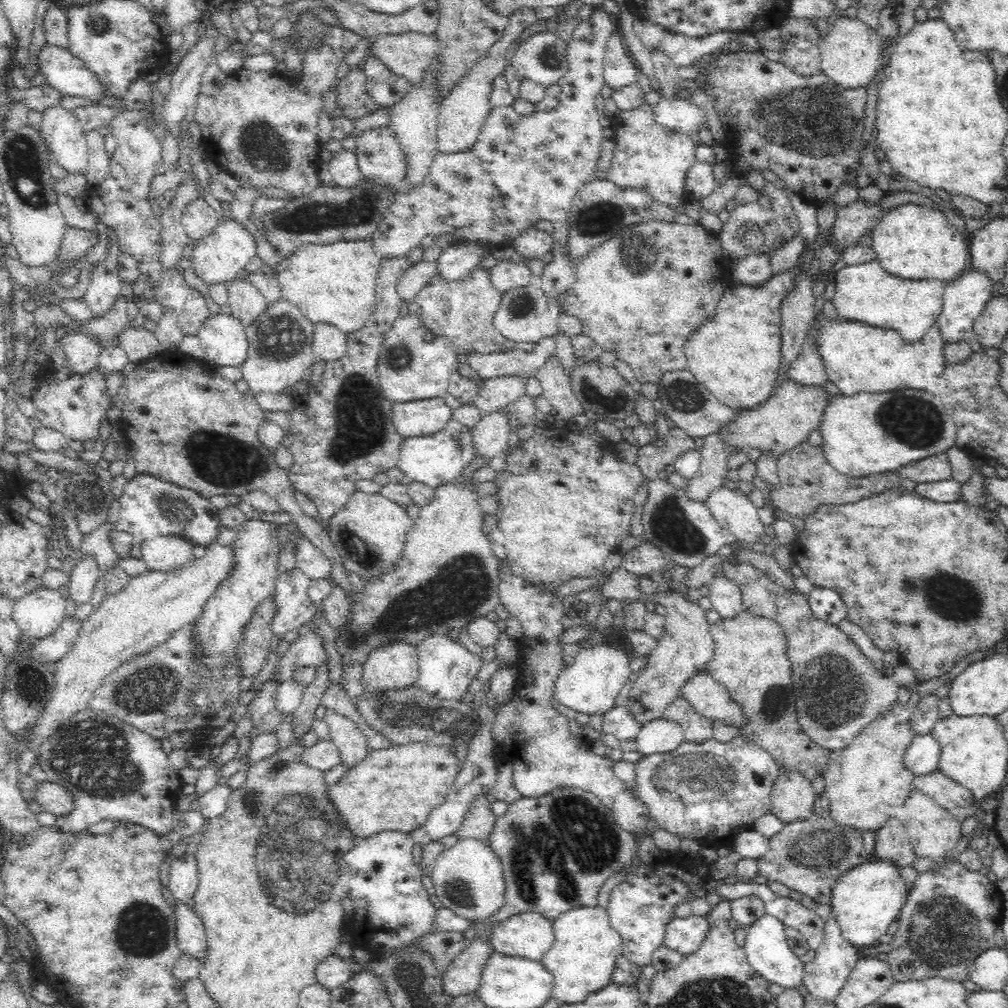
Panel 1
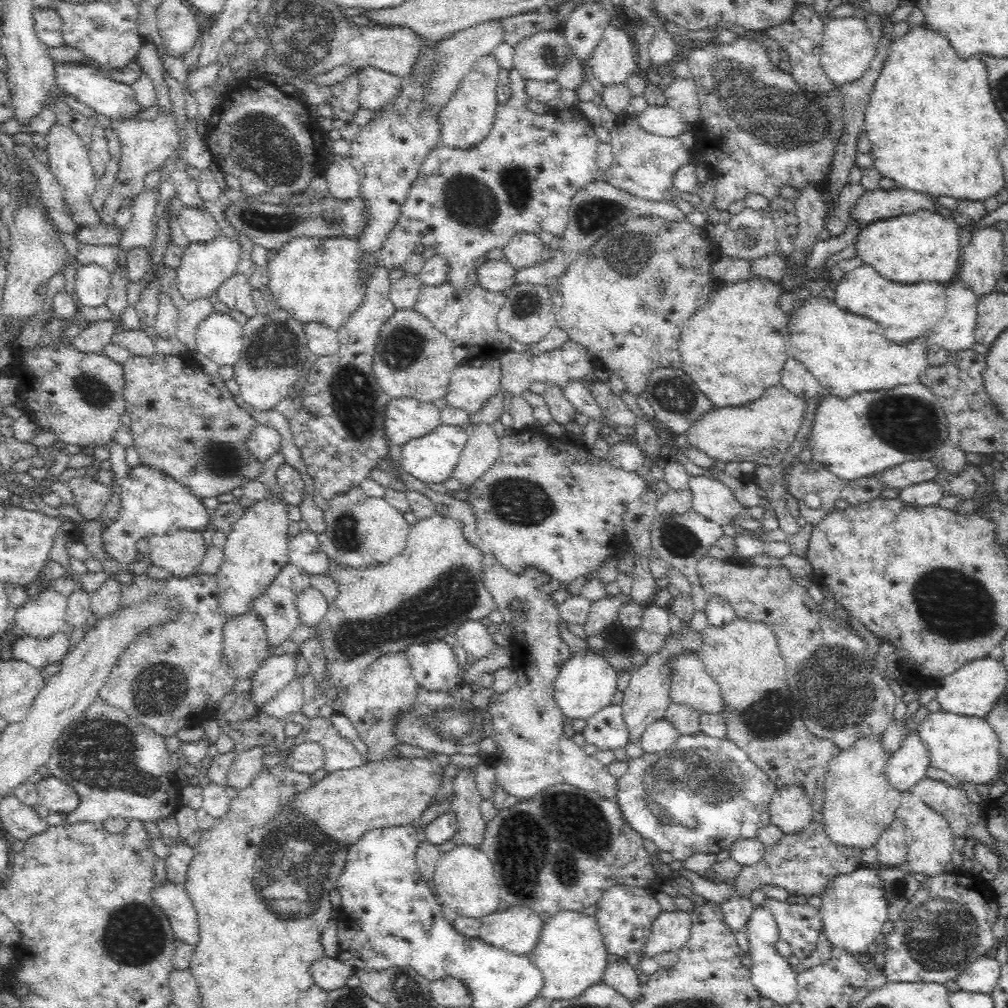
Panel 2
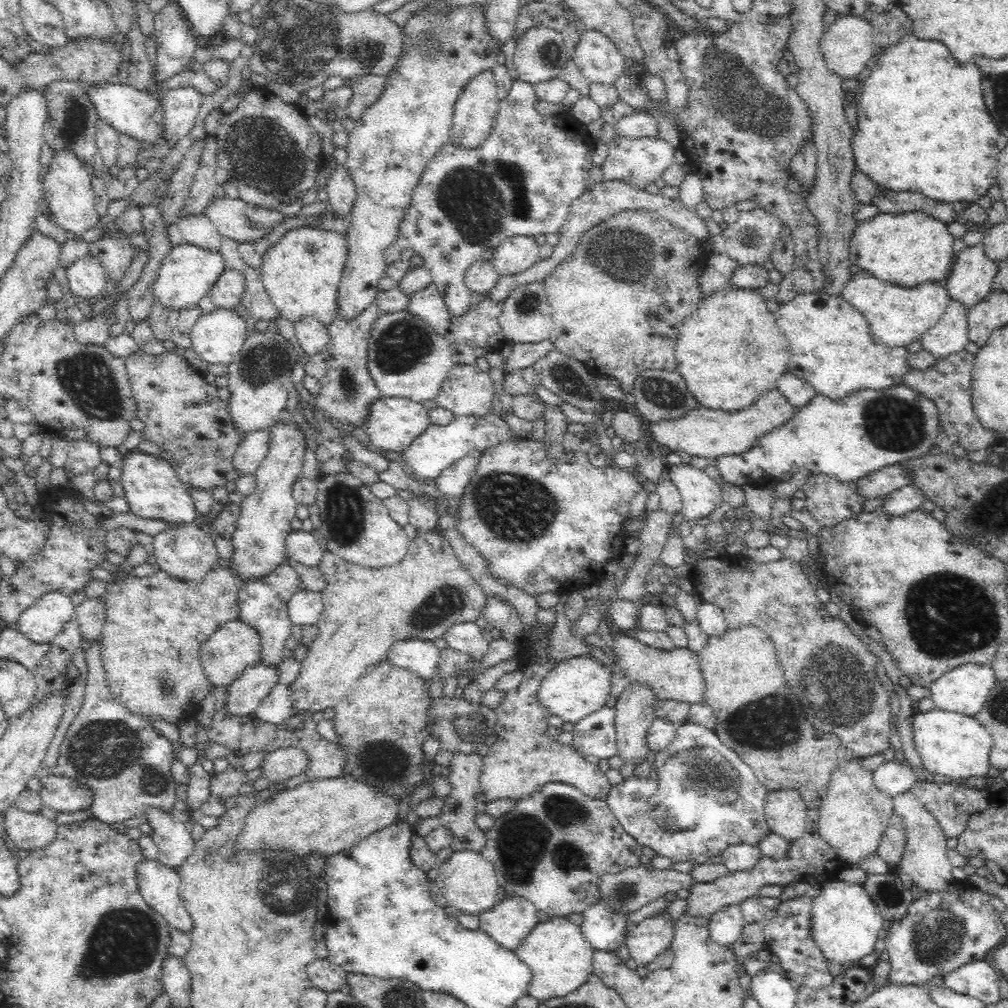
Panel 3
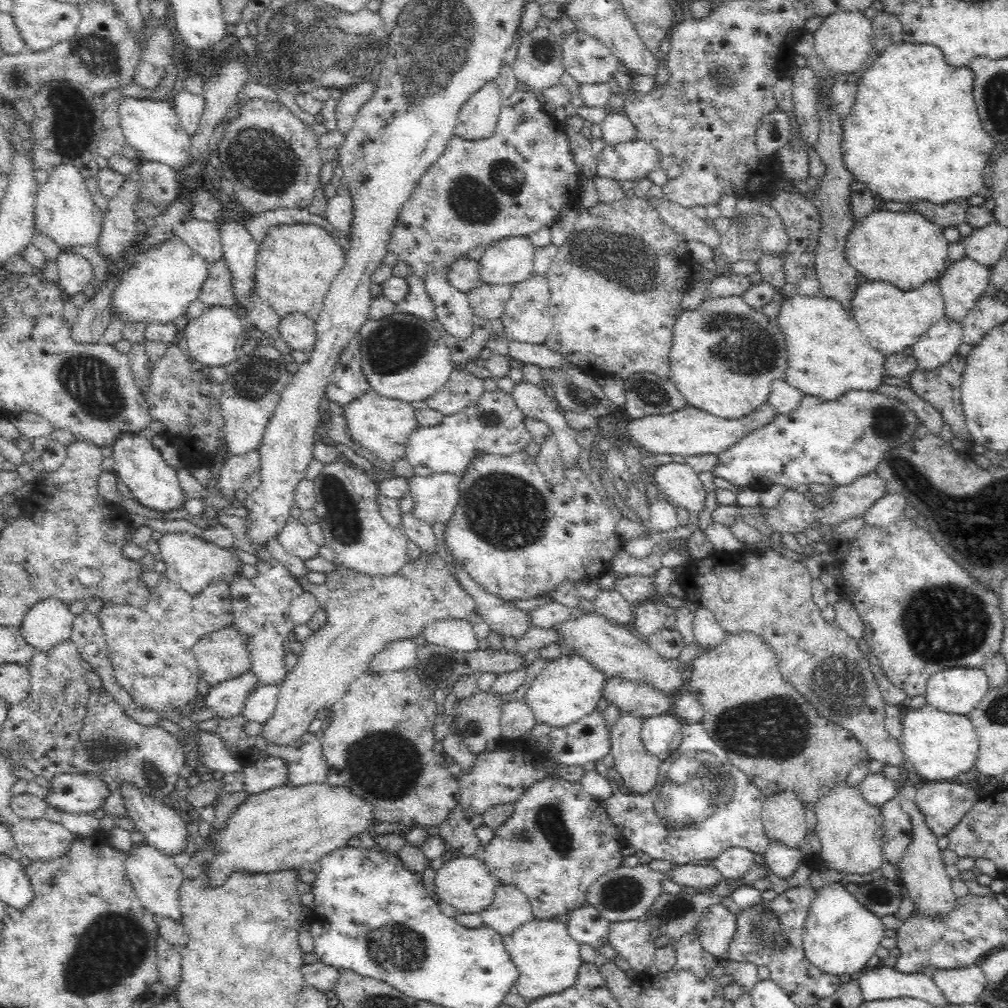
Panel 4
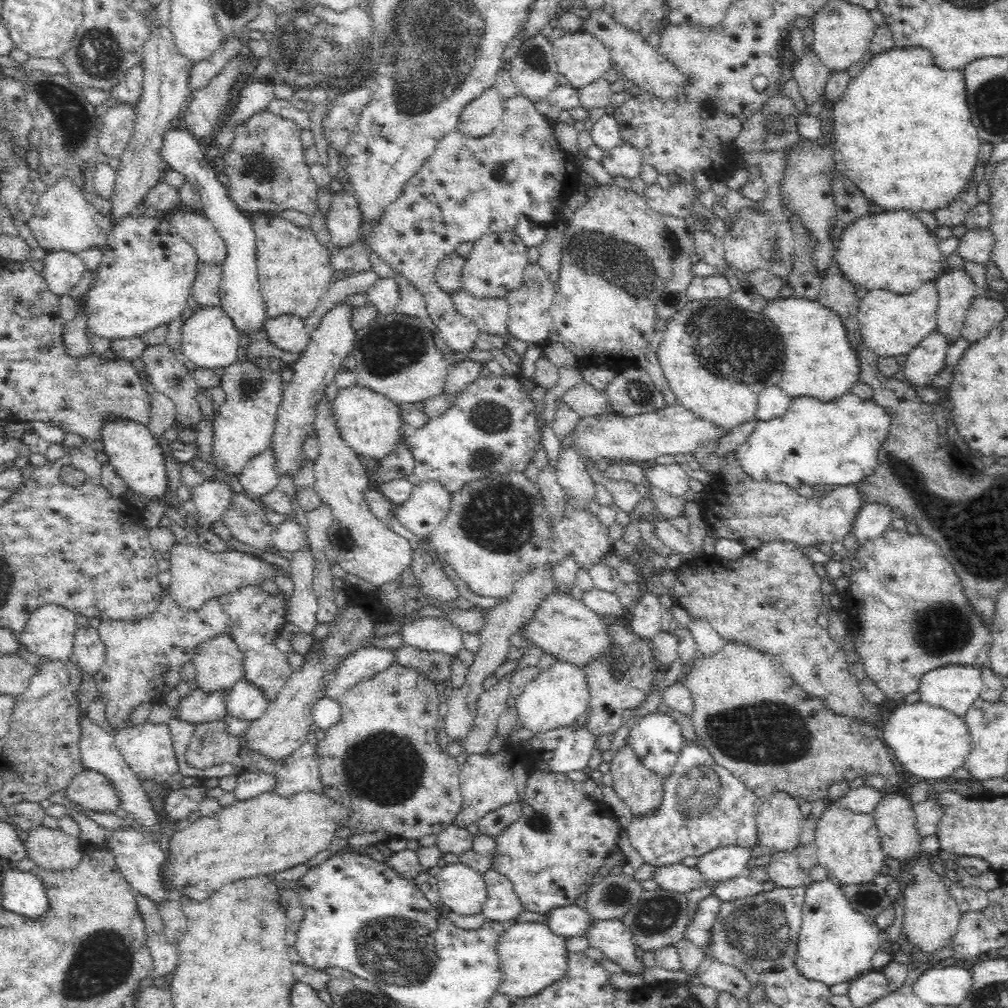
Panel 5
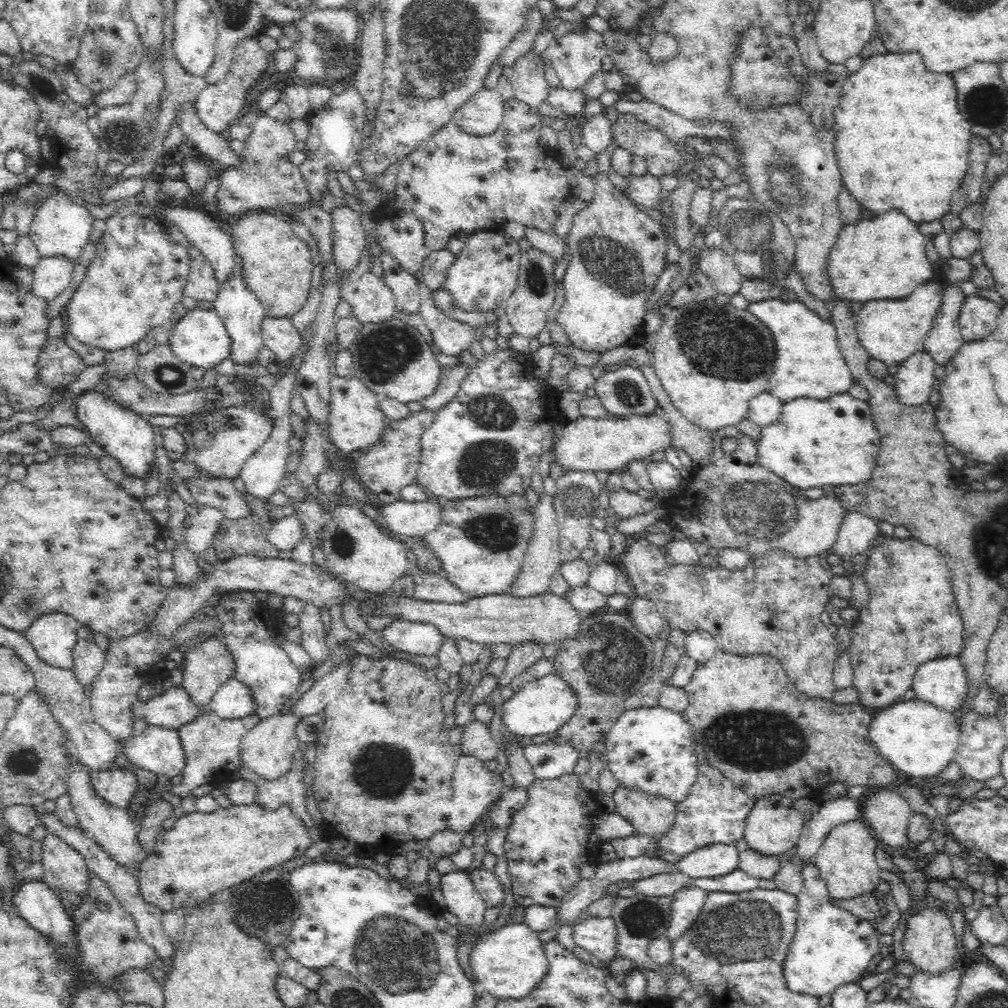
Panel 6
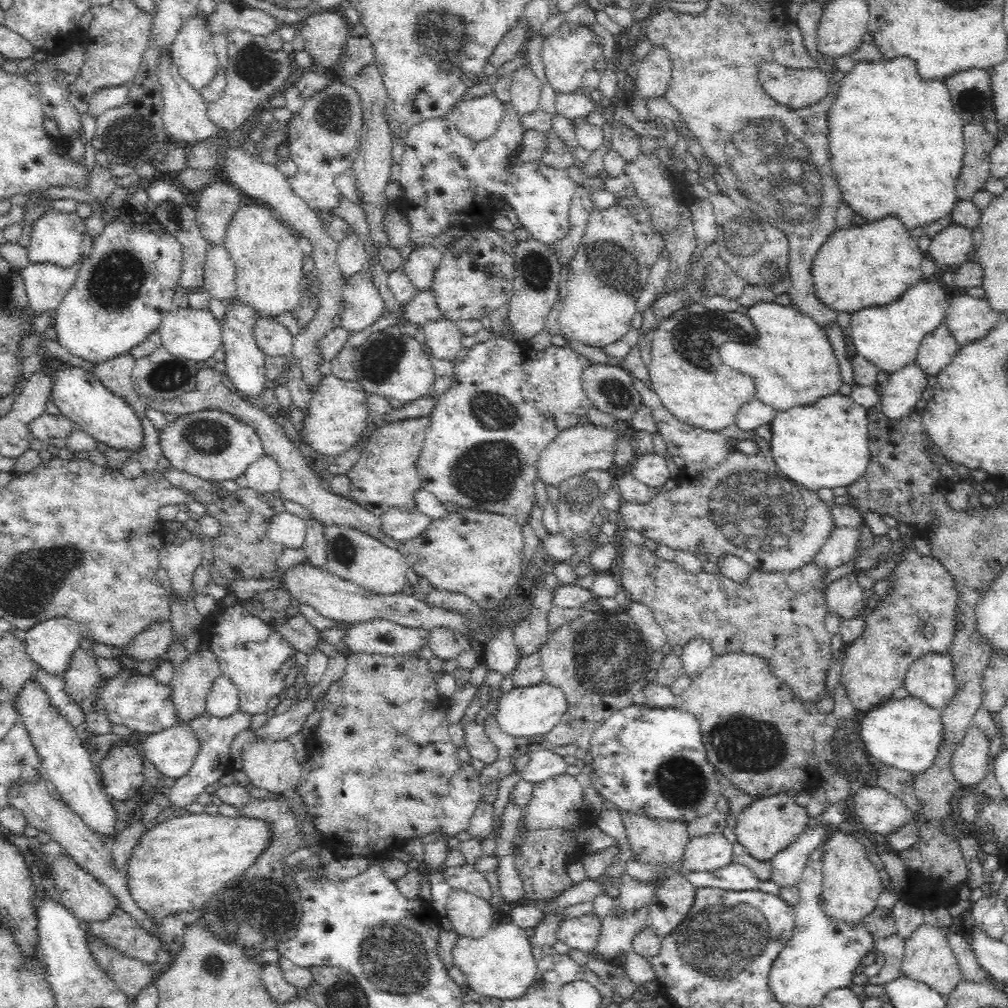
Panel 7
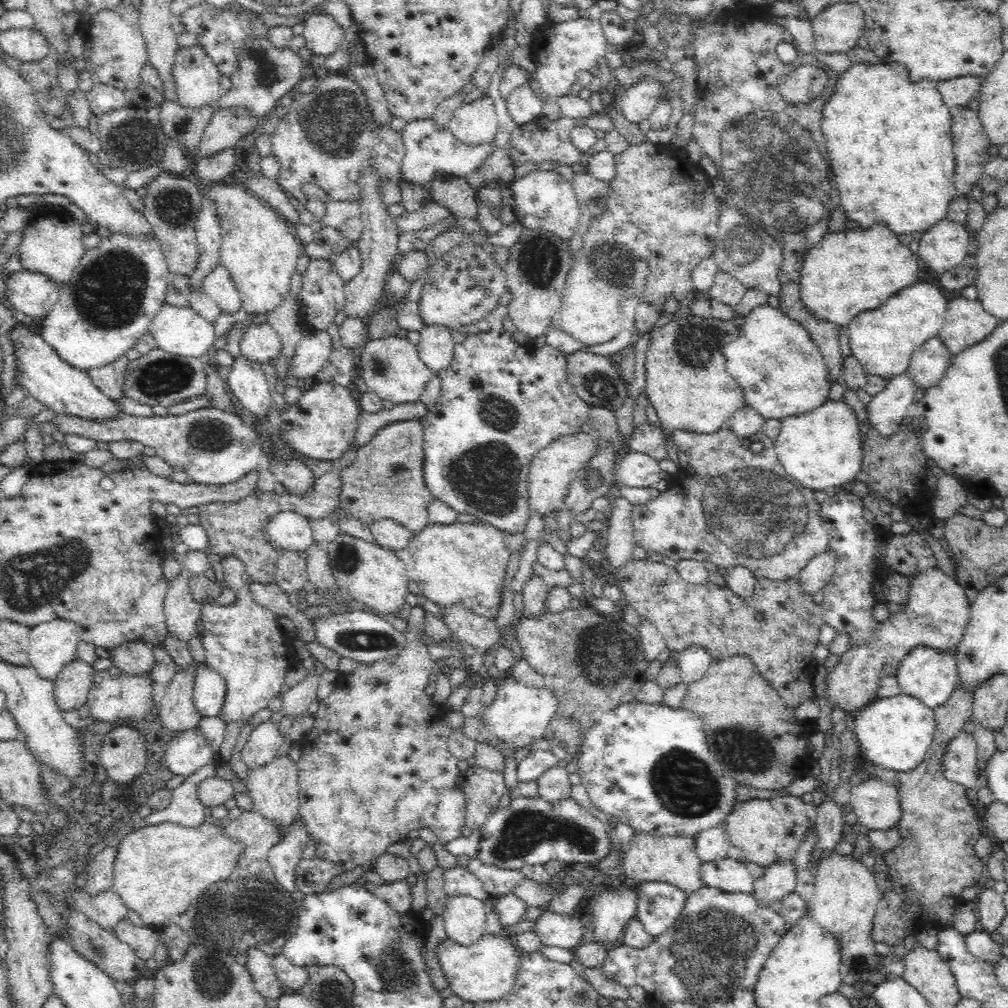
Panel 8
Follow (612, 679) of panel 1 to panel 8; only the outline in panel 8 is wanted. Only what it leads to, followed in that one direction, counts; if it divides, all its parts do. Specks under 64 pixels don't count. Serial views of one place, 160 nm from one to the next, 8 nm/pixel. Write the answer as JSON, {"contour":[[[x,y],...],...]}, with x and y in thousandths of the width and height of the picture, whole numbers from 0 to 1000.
{"contour":[[[509,672],[495,673],[493,679],[492,692],[488,694],[488,700],[484,700],[480,704],[482,731],[477,733],[496,743],[501,750],[499,771],[508,796],[515,792],[513,788],[515,775],[513,774],[513,757],[510,746],[539,732],[540,725],[554,702],[554,693],[549,685],[542,681],[538,683],[524,682],[512,677]]]}

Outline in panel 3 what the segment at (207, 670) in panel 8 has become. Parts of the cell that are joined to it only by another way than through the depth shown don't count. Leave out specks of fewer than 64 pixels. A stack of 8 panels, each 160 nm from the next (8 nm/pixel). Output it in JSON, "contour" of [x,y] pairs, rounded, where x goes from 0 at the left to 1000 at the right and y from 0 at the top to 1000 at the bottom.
{"contour":[[[274,679],[270,687],[259,694],[252,710],[270,718],[278,718],[292,706],[292,684],[288,680]]]}

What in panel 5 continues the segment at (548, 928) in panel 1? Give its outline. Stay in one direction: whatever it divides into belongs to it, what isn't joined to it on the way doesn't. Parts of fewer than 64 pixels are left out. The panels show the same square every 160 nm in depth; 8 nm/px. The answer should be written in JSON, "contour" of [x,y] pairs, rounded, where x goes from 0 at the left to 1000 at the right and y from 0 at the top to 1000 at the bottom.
{"contour":[[[488,861],[482,864],[478,870],[482,876],[484,889],[477,907],[481,909],[482,913],[494,916],[512,916],[521,901],[516,890],[510,884],[508,874]]]}

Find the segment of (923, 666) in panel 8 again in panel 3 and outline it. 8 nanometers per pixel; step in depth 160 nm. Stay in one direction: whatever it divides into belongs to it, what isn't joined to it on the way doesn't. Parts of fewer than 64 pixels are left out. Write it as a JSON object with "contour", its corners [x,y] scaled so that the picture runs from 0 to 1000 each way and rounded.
{"contour":[[[958,658],[936,669],[921,683],[931,703],[966,711],[990,677],[984,658]]]}

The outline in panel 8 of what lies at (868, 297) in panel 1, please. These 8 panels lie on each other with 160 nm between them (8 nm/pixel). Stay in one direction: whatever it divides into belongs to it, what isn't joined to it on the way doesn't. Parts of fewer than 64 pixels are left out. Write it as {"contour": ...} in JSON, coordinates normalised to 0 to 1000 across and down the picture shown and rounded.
{"contour":[[[913,280],[903,283],[903,286],[891,290],[876,304],[851,312],[843,319],[844,351],[855,361],[859,370],[878,377],[899,370],[907,347],[921,335],[931,332],[937,323],[939,302],[932,284],[929,286]]]}

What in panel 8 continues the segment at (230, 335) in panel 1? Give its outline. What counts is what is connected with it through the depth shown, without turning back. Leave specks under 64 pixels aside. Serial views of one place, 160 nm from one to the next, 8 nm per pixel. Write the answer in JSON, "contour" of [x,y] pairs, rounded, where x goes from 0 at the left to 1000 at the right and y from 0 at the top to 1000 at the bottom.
{"contour":[[[166,301],[149,321],[148,328],[163,349],[198,355],[210,348],[215,337],[211,322],[190,306]]]}

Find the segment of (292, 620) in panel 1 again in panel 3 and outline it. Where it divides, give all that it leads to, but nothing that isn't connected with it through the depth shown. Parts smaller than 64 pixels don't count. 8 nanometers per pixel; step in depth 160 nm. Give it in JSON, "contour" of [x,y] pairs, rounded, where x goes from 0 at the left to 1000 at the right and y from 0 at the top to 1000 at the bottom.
{"contour":[[[282,559],[266,571],[252,573],[252,575],[242,577],[242,580],[236,589],[237,613],[248,618],[248,621],[258,628],[259,655],[264,659],[276,660],[282,653],[282,638],[290,630],[289,625],[292,622],[285,606],[285,597],[294,587],[301,585],[298,570],[288,559]]]}

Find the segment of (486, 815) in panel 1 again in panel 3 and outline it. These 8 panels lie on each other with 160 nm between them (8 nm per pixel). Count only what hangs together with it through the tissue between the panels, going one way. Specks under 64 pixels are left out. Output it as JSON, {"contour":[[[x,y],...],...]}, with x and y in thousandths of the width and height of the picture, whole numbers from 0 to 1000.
{"contour":[[[478,746],[468,748],[449,747],[449,753],[446,758],[446,770],[443,772],[448,786],[440,793],[440,801],[435,810],[437,817],[448,824],[449,833],[446,840],[449,845],[469,844],[477,846],[483,835],[481,825],[471,815],[473,812],[473,789],[477,784],[477,748]]]}

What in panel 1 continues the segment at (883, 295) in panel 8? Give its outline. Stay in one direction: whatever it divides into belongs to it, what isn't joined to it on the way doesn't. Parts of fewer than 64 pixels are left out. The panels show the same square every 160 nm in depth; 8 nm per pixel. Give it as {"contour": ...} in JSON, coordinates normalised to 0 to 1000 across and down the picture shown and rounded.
{"contour":[[[900,201],[884,206],[875,212],[863,233],[869,257],[877,267],[883,268],[885,272],[891,272],[893,276],[931,277],[940,281],[958,269],[958,260],[962,256],[961,234],[954,233],[946,222],[941,222],[935,208],[922,204]]]}

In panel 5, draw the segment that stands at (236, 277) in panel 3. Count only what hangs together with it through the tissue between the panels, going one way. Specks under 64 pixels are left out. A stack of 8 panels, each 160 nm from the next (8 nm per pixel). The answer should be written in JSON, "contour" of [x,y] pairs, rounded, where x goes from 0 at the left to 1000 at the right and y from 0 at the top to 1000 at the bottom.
{"contour":[[[196,260],[196,274],[190,282],[189,295],[194,298],[197,304],[219,304],[220,272],[220,263]]]}

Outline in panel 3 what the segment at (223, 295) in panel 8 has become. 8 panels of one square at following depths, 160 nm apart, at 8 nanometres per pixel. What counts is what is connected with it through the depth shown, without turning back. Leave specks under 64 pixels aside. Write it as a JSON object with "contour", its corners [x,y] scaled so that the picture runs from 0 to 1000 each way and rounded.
{"contour":[[[202,212],[182,214],[177,226],[185,241],[214,249],[219,245],[219,232],[215,224]]]}

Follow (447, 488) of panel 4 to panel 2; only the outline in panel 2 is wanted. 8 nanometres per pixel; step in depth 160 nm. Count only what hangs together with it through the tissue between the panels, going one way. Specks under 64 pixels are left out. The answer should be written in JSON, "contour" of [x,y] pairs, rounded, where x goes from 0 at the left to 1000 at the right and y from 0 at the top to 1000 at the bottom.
{"contour":[[[482,419],[464,420],[458,424],[464,437],[448,472],[463,484],[490,460],[497,448],[497,436]]]}

